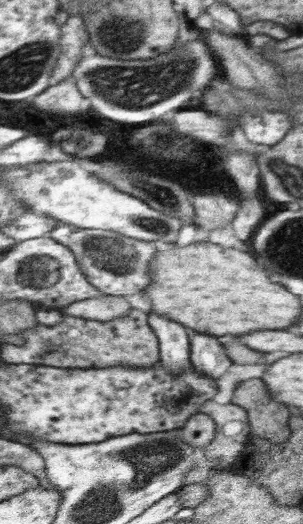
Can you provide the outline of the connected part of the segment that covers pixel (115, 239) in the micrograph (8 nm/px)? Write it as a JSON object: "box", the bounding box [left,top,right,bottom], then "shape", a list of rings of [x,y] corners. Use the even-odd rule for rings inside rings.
{"box":[49,223,156,296],"shape":[[[61,223],[49,237],[67,245],[73,254],[77,256],[82,270],[86,273],[87,280],[95,285],[103,295],[125,296],[125,294],[137,294],[145,286],[148,286],[149,274],[147,266],[151,256],[156,254],[153,241],[135,240],[129,236],[112,235],[107,232],[94,229],[79,228],[73,225]]]}

